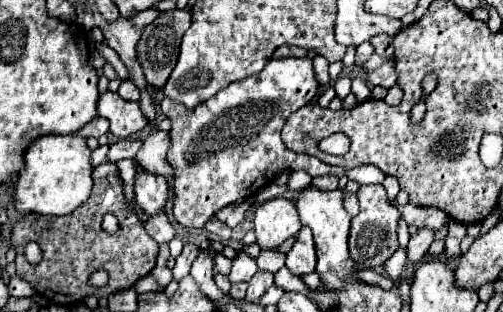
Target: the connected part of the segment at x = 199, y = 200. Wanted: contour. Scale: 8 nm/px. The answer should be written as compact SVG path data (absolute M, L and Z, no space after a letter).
M280 58L270 60L258 76L232 82L202 106L186 108L164 98L160 108L172 118L168 162L174 168L174 216L182 226L204 228L204 224L224 206L254 196L260 188L274 182L280 172L304 170L312 178L322 174L346 176L358 184L382 184L384 174L376 166L360 166L354 170L336 168L314 156L302 156L288 150L280 140L286 118L306 106L318 92L318 80L312 60Z

